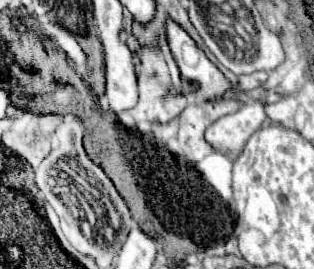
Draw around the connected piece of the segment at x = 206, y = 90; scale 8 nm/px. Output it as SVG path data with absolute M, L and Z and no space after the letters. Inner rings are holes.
M169 20L169 44L181 70L181 78L189 82L199 82L199 96L215 100L227 88L231 88L227 78L207 60L203 50L197 48L193 38L173 20Z

